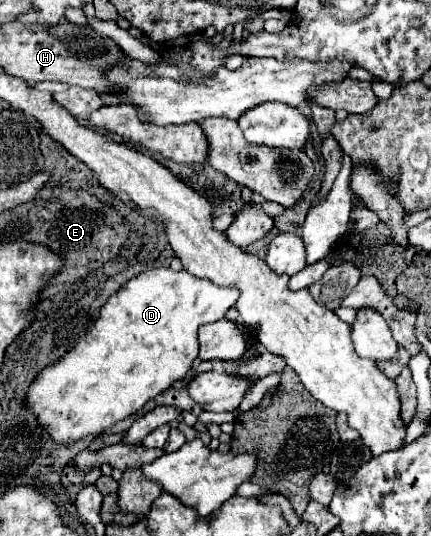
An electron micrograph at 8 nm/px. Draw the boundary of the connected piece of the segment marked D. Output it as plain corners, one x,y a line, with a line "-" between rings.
153,268
153,270
141,272
139,276
131,278
117,294
113,294
113,296
105,302
105,306
103,306
101,312
99,312
97,326
91,328
91,330
87,332
87,338
85,338
83,342
79,342
73,350
69,350
69,352
67,352
63,358
59,358
57,362
53,362
53,364
49,364
49,366
45,366
43,370
39,370
39,374
35,376
33,384
31,384
29,390
27,390
27,396
25,396
25,402
23,402
25,410
31,412
31,414
37,418
39,426
49,434
49,438
51,438
57,446
61,446
61,444
71,444
71,442
81,442
81,440
87,438
87,436
99,436
99,434
103,434
103,432
109,430
113,424
117,424
117,422
121,422
123,418
131,416
133,412
141,410
151,398
155,398
157,394
169,390
169,388
173,386
173,382
185,378
185,374
189,372
189,368
191,368
191,364
193,364
193,360
197,358
197,352
199,352
199,342
197,342
197,328
199,328
199,324
203,324
203,322
217,322
219,318
223,318
223,314
233,306
233,302
237,302
237,298
239,298
239,292
237,292
233,286
223,288
223,286
213,284
211,280
197,280
197,278
191,276
189,272
173,272
171,268

